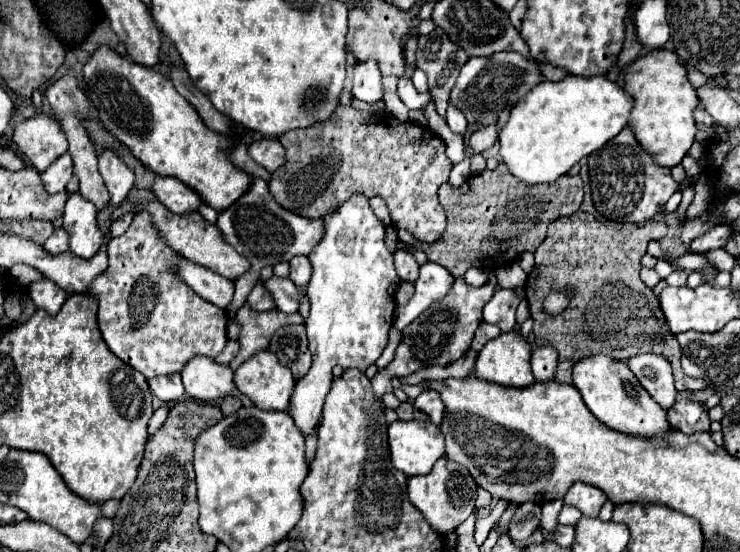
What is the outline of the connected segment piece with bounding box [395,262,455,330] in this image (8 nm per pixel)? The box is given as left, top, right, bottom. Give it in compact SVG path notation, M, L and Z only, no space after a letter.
M427 262L421 266L421 274L419 280L415 282L415 296L411 298L411 302L407 306L399 306L395 312L395 328L403 330L411 320L415 320L423 310L431 308L433 300L443 300L443 296L447 296L447 292L451 290L451 282L455 282L455 276L451 272L447 272L447 268L435 264L435 262Z

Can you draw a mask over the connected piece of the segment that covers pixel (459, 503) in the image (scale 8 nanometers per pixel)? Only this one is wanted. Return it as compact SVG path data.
M443 456L443 458L437 460L437 464L433 466L433 470L429 474L409 478L409 482L407 482L407 496L409 496L411 504L417 506L423 512L427 522L439 534L445 536L447 532L455 530L475 510L477 484L469 476L467 468L463 468L461 464L455 464L453 460Z

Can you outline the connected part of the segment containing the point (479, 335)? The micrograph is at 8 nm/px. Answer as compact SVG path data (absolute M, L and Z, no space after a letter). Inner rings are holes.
M483 322L481 324L481 328L475 332L475 338L473 338L473 344L471 344L471 350L477 354L489 340L493 340L493 338L497 338L501 334L501 330L499 328L495 328L495 326L491 326L491 324L487 324L487 322Z

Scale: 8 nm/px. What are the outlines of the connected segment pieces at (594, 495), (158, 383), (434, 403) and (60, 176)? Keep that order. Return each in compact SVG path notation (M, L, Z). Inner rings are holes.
M573 484L567 492L567 496L563 498L563 502L579 508L583 512L583 516L595 518L595 516L599 516L601 506L607 502L607 496L605 496L603 490L599 490L595 486Z
M179 374L171 376L157 376L155 380L149 380L149 388L153 396L157 396L163 402L179 402L185 394L183 382L179 380Z
M423 390L415 398L413 406L415 406L415 420L441 424L443 416L445 416L445 404L443 404L437 390Z
M63 154L61 158L57 158L57 160L41 174L41 180L43 180L43 186L47 188L49 194L59 194L59 192L65 192L65 186L67 186L67 182L71 180L71 176L73 176L71 156L69 156L69 154Z

